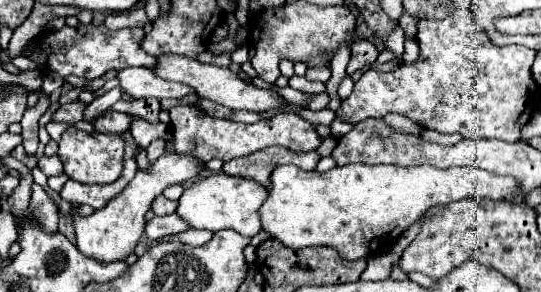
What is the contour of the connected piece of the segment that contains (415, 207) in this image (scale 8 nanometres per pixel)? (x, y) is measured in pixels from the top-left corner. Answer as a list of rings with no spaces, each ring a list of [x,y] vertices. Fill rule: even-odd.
[[[279,165],[271,173],[271,189],[269,197],[261,207],[261,223],[263,229],[271,233],[271,237],[285,243],[291,249],[303,247],[333,247],[337,253],[347,259],[355,261],[367,257],[369,247],[377,239],[387,239],[387,243],[395,241],[407,227],[411,227],[417,219],[425,215],[435,205],[447,205],[453,201],[461,201],[473,197],[477,201],[509,201],[513,205],[525,203],[525,193],[519,189],[519,181],[513,177],[493,175],[489,171],[477,167],[449,167],[449,169],[435,169],[429,165],[417,167],[395,167],[395,165],[343,165],[331,171],[301,171],[295,165]]]

